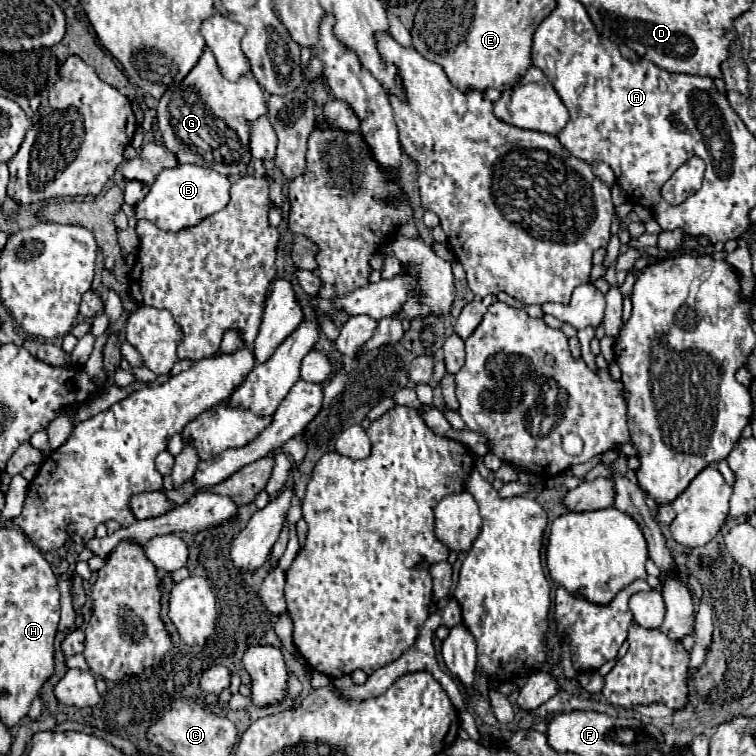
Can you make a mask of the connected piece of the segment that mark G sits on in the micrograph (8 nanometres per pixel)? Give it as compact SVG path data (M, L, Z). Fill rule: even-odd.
M206 47L198 65L184 77L184 81L162 95L156 111L162 143L178 163L210 167L226 177L240 177L252 163L250 127L252 121L266 115L266 99L252 73L236 83L228 81L212 51ZM200 145L206 145L206 151L202 151Z

